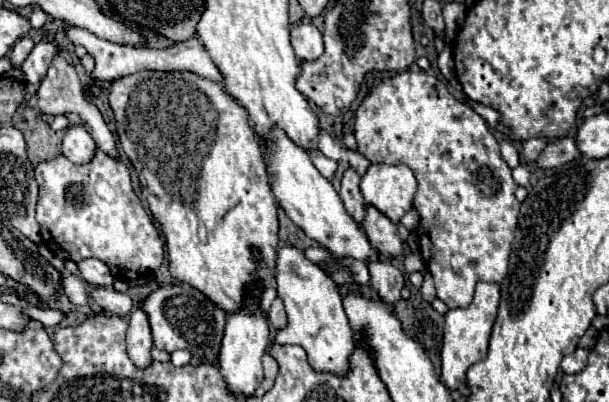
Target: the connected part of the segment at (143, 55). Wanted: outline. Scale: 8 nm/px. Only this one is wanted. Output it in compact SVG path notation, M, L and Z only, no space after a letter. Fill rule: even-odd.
M71 27L67 35L75 45L83 45L95 57L95 69L91 73L91 79L115 81L115 79L131 75L135 71L151 69L151 71L191 71L195 75L201 75L201 77L207 77L213 81L221 81L221 71L217 69L217 65L213 65L213 59L209 57L207 49L201 45L201 41L197 37L175 43L167 49L141 49L141 47L133 49L129 45L115 45L111 41L103 41L97 35L93 35L85 29L77 29L77 27Z

